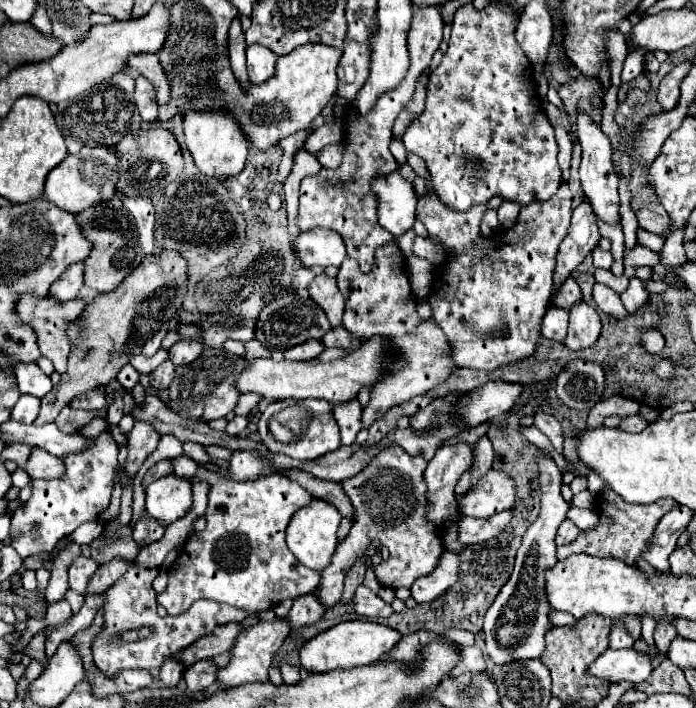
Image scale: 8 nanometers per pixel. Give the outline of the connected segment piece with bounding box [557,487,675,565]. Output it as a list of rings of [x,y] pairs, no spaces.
[[[605,487],[601,491],[601,499],[597,499],[597,513],[599,513],[599,525],[595,529],[589,531],[581,531],[579,537],[565,545],[565,547],[557,547],[557,559],[563,561],[573,553],[587,553],[587,555],[595,555],[595,557],[615,557],[621,559],[629,565],[635,565],[637,557],[641,557],[641,553],[645,551],[645,545],[649,545],[649,537],[653,535],[653,529],[657,525],[657,521],[669,513],[675,507],[675,501],[655,501],[649,505],[631,505],[621,501],[621,497],[617,497],[617,493],[613,493],[609,487]]]

